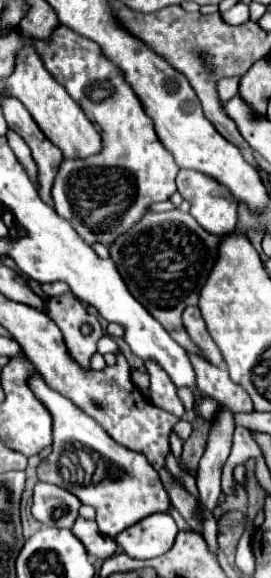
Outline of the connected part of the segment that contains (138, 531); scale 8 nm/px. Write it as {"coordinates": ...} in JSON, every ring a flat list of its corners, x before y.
{"coordinates":[[152,514,134,526,122,530,116,536,116,542,124,548,124,552,130,558,136,560,148,560,162,556,168,552,174,544,174,538,178,534,178,526,172,520,170,514]]}

